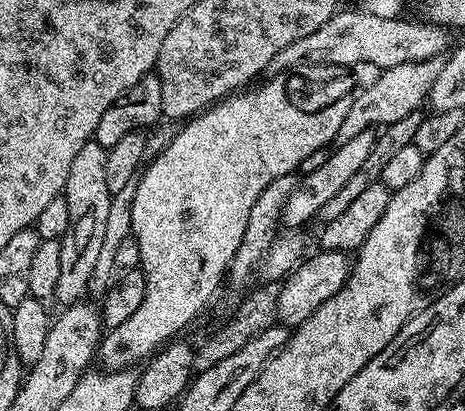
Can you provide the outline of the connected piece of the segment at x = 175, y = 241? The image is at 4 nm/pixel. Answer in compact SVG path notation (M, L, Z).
M307 63L303 67L293 67L289 71L276 71L270 76L272 79L264 78L256 91L243 89L238 93L232 93L225 99L220 99L211 104L206 111L199 112L198 115L186 120L183 127L176 135L172 134L167 141L167 147L154 156L142 168L141 174L135 183L133 193L133 205L131 206L131 233L134 235L137 245L141 249L141 261L139 267L145 277L145 301L141 301L141 306L129 316L129 321L124 321L121 325L110 328L102 336L97 348L97 359L104 368L111 371L121 371L134 368L134 363L142 364L151 358L156 351L167 346L172 342L181 331L185 330L199 314L207 307L207 302L215 295L215 290L219 287L219 282L224 282L228 274L233 257L237 253L237 245L245 237L245 225L249 225L249 209L253 209L253 204L257 197L261 197L265 185L277 181L277 177L285 177L298 172L298 167L306 161L310 155L315 155L326 143L334 144L339 137L341 121L345 121L345 113L349 113L349 105L353 98L352 80L345 74L341 67L315 67L312 63Z

